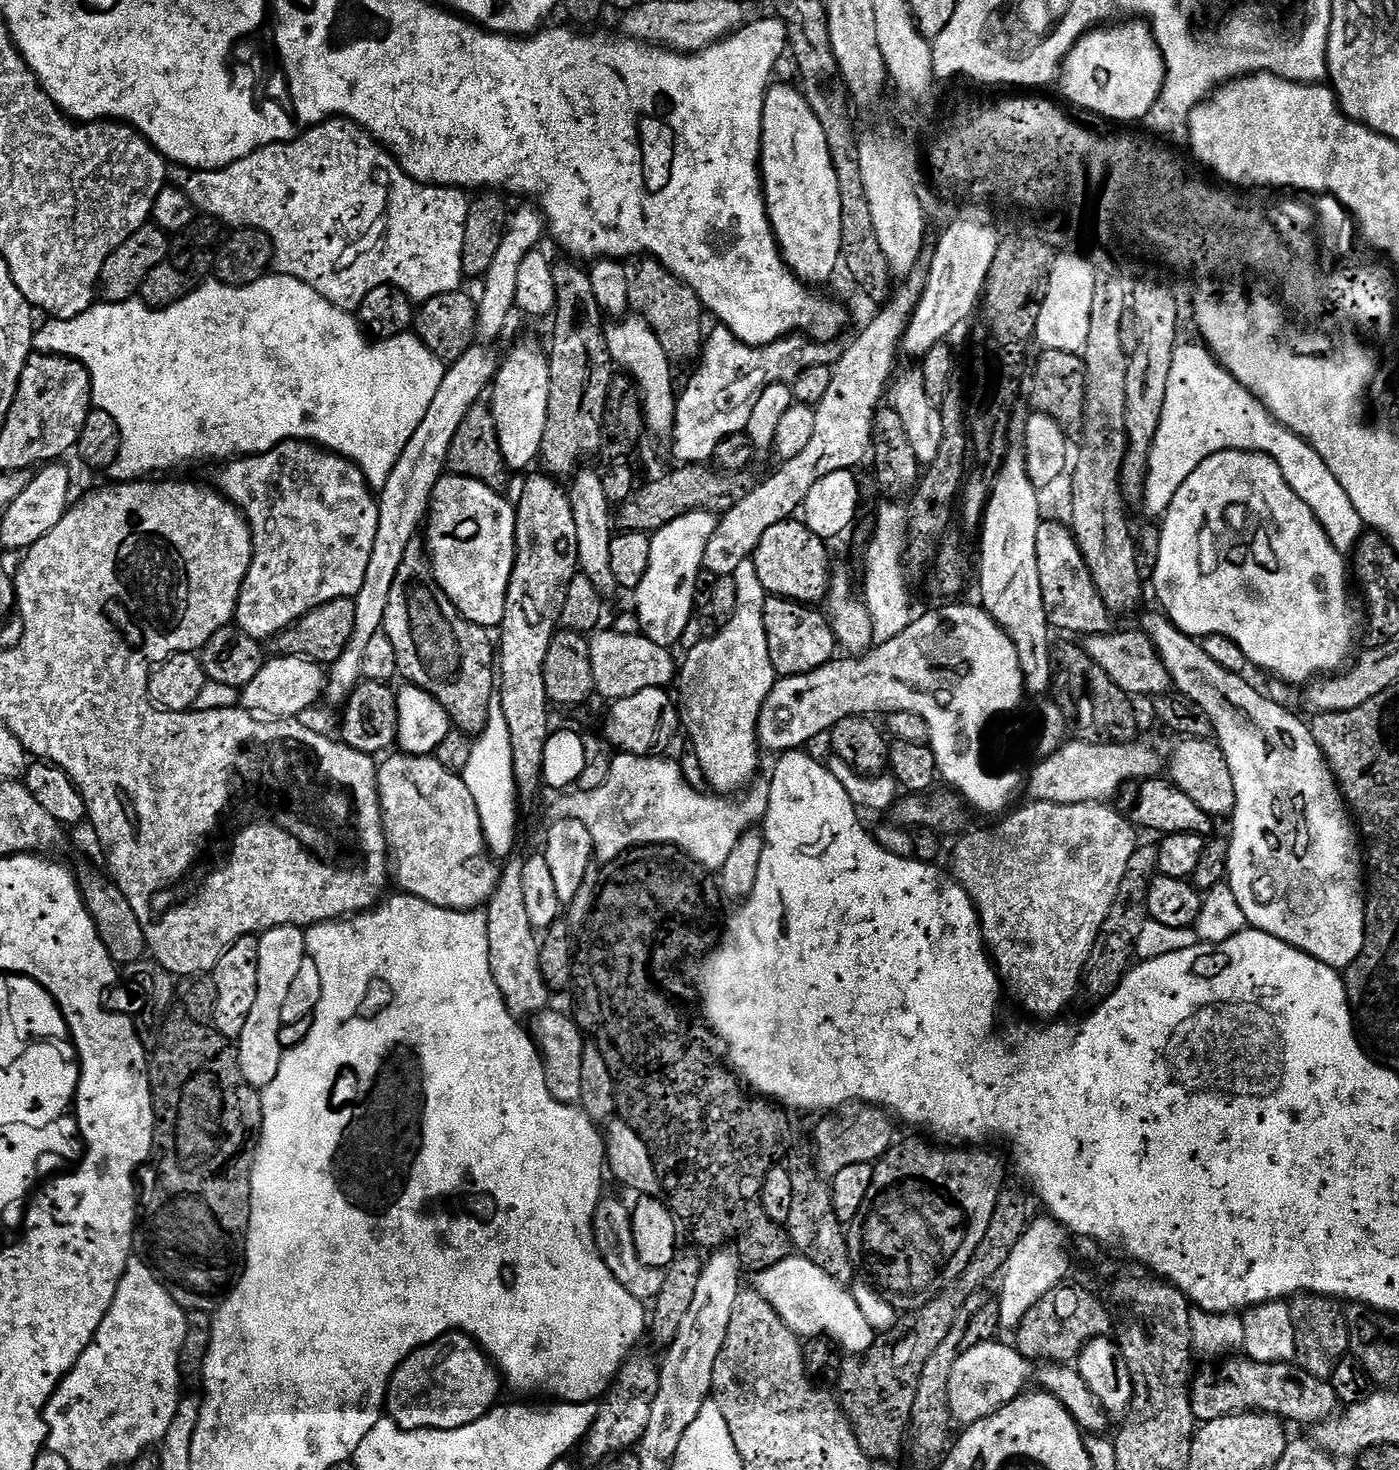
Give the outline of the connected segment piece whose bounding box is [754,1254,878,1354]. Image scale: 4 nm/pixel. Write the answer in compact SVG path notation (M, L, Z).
M791 1254L783 1260L777 1259L774 1266L770 1266L755 1277L755 1291L759 1292L760 1297L764 1299L773 1310L782 1318L782 1322L801 1338L824 1337L839 1346L845 1353L860 1354L856 1352L871 1353L874 1345L877 1343L878 1334L866 1322L866 1317L862 1315L862 1310L858 1310L858 1302L851 1294L851 1291L841 1281L830 1278L826 1270L814 1266L805 1256Z

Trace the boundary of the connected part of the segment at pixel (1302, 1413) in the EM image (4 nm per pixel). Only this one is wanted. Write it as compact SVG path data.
M1247 1358L1232 1360L1221 1366L1217 1376L1212 1372L1204 1372L1201 1376L1199 1373L1191 1389L1192 1409L1200 1422L1238 1416L1242 1412L1262 1412L1279 1416L1285 1422L1293 1420L1296 1424L1315 1426L1331 1421L1342 1404L1329 1381L1314 1378L1314 1374L1292 1362L1267 1364Z

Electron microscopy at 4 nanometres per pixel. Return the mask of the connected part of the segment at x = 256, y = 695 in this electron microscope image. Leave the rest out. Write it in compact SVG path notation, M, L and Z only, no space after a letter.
M277 656L264 663L257 676L239 693L239 703L247 711L268 718L300 718L307 708L315 706L326 692L326 672L306 656Z

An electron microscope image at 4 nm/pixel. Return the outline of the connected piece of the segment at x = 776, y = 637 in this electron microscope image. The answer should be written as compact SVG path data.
M769 596L764 604L764 621L766 622L766 642L770 646L770 662L774 662L777 677L797 676L818 670L828 664L837 655L838 645L827 615L815 607L800 604L797 600L788 600L785 596Z

